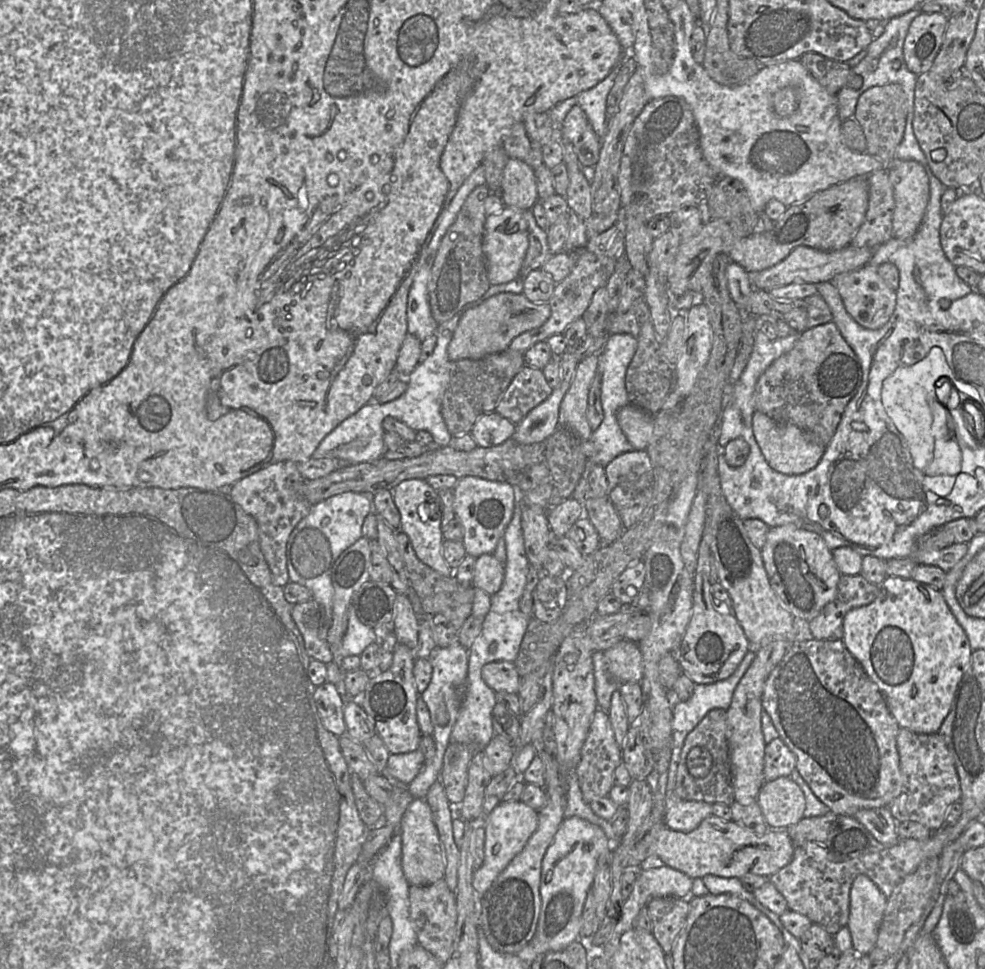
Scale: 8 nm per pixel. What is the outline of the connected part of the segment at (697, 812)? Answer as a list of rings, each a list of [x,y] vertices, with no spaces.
[[[678,801],[668,808],[664,814],[663,823],[673,831],[690,832],[696,829],[705,819],[712,816],[712,805],[703,801]]]

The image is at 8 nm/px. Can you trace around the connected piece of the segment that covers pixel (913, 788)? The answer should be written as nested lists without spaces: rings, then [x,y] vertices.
[[[901,728],[897,736],[897,749],[904,784],[901,793],[888,806],[891,814],[898,823],[915,821],[933,832],[941,829],[946,825],[947,808],[961,798],[954,760],[943,737],[938,732],[925,734]]]

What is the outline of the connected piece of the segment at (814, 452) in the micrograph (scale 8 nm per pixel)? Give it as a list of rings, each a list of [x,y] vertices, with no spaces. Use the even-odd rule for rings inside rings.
[[[757,410],[752,416],[752,431],[769,466],[782,474],[800,475],[808,472],[817,466],[825,451],[825,447],[815,441],[813,434],[792,424],[776,422]]]

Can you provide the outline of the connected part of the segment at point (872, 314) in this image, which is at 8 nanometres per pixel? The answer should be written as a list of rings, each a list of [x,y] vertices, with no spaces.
[[[864,265],[856,270],[836,275],[832,284],[837,289],[847,313],[866,329],[879,329],[893,314],[896,306],[896,291],[890,288],[877,272],[878,267]]]

